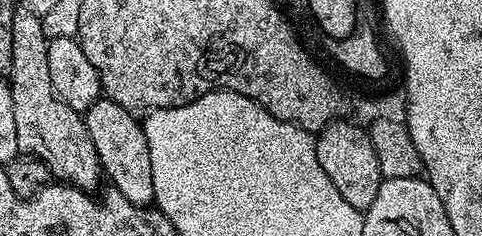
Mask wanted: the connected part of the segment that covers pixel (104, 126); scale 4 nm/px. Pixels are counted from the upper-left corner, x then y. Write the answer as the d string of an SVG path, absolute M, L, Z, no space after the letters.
M101 97L91 108L84 111L85 127L95 144L95 152L101 161L101 168L106 179L111 181L112 189L118 190L131 204L148 206L153 202L155 184L151 180L151 152L147 148L145 127L138 115L127 112L110 98Z

